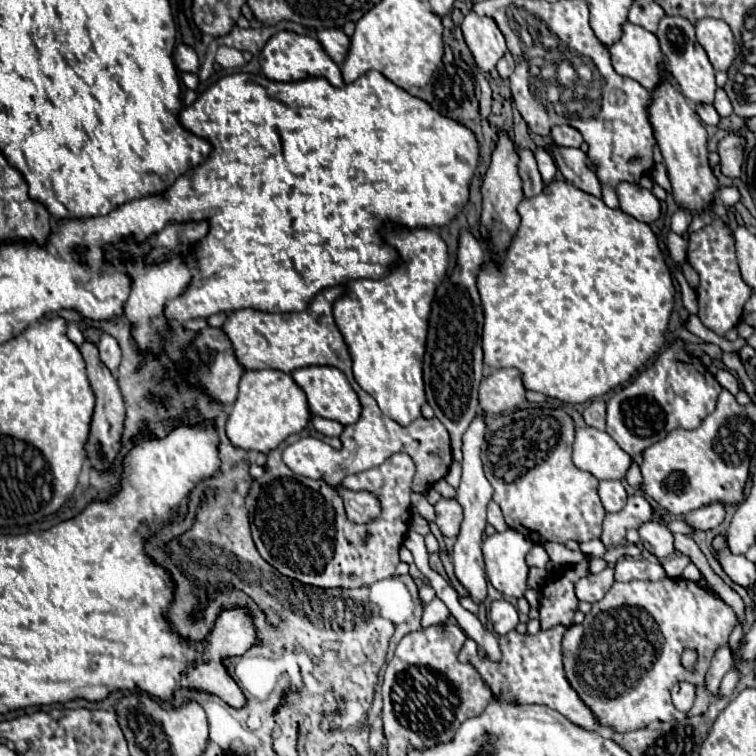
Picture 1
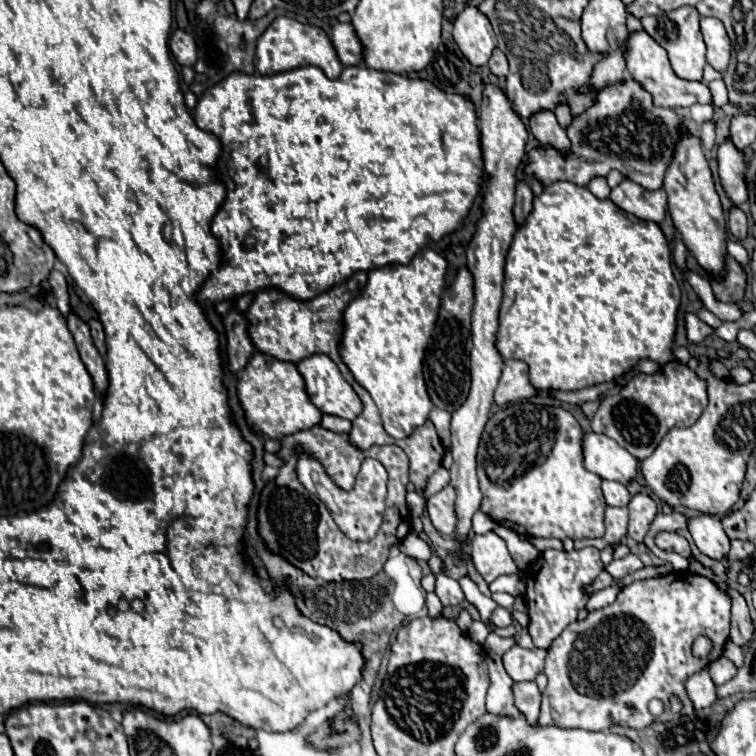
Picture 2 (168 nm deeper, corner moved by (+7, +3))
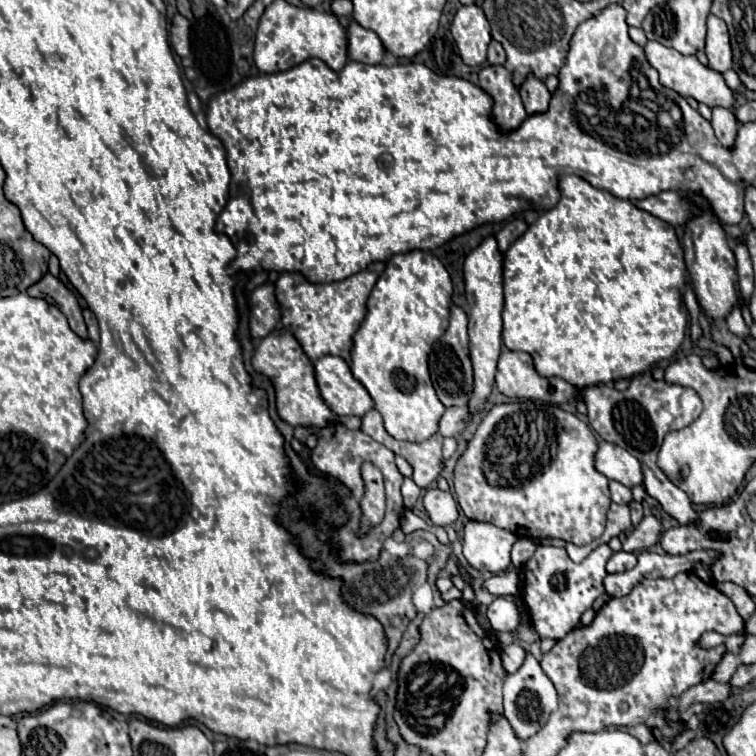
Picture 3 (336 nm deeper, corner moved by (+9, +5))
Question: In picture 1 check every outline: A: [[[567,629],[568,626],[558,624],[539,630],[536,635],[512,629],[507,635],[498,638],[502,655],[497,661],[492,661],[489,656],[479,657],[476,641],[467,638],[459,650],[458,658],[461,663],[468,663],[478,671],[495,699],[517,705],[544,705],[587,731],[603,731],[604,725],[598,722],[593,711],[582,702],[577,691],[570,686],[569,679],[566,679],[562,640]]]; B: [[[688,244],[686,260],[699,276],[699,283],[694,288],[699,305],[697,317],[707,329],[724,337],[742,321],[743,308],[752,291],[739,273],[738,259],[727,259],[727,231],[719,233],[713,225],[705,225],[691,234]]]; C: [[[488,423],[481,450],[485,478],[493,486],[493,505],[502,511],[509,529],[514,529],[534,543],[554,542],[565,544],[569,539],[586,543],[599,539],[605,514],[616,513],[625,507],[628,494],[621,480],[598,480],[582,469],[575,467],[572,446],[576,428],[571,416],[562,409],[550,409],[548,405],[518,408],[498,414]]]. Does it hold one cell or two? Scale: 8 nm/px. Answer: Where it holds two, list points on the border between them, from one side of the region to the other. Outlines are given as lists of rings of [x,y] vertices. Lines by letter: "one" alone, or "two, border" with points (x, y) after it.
A: one
B: one
C: two, border (599, 480), (597, 484), (598, 498), (606, 513)

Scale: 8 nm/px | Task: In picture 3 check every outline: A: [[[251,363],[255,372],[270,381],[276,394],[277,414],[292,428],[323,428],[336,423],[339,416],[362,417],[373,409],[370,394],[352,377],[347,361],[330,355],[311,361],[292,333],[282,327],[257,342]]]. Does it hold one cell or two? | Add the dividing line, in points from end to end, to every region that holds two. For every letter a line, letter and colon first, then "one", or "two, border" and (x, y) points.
A: two, border (313, 361), (312, 366), (319, 396), (337, 416)

